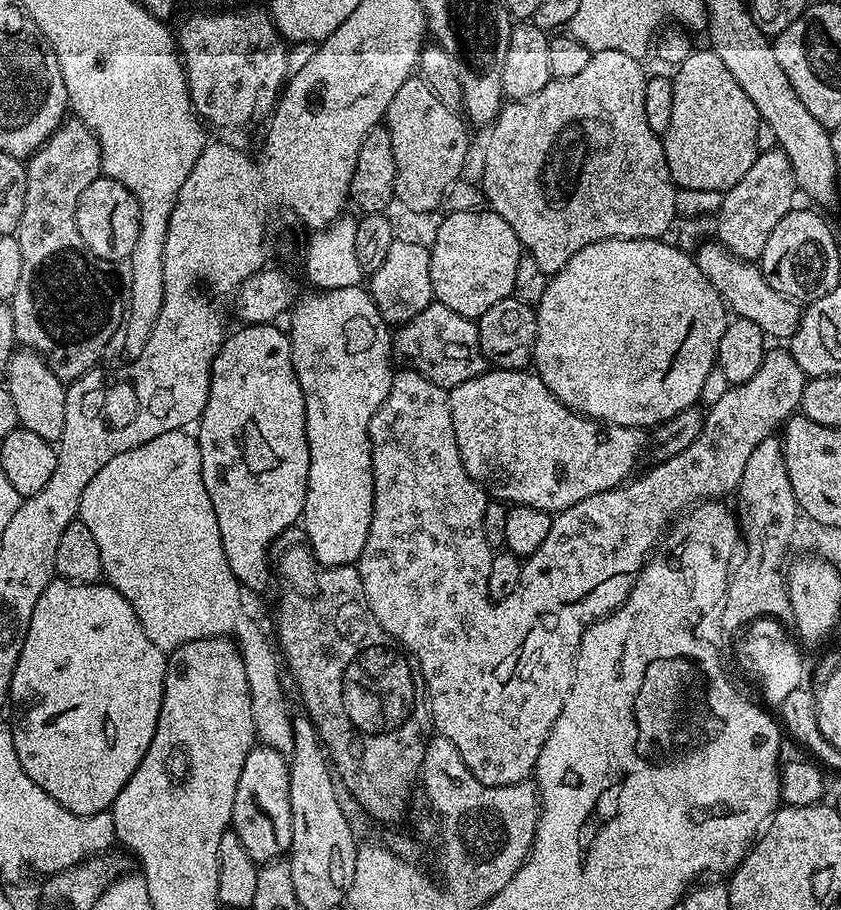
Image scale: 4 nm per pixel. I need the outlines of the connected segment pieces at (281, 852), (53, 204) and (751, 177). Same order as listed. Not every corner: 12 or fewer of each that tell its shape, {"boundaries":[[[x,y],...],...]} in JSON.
{"boundaries":[[[254,746],[230,828],[258,866],[292,846],[289,757]],[[72,118],[26,164],[16,339],[60,380],[126,319],[76,211],[102,175]],[[759,153],[724,193],[715,239],[759,261],[798,189],[790,158]]]}

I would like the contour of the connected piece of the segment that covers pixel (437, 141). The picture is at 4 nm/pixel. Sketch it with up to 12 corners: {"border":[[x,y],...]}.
{"border":[[419,75],[386,127],[395,197],[437,211],[468,160],[469,125]]}

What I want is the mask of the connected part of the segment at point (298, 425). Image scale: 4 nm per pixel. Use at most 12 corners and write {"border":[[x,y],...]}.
{"border":[[225,335],[195,433],[245,589],[304,515],[292,338]]}

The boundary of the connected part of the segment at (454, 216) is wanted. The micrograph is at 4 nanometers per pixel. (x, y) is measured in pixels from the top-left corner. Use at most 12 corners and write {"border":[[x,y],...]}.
{"border":[[449,212],[430,247],[434,300],[472,321],[512,295],[506,218]]}

